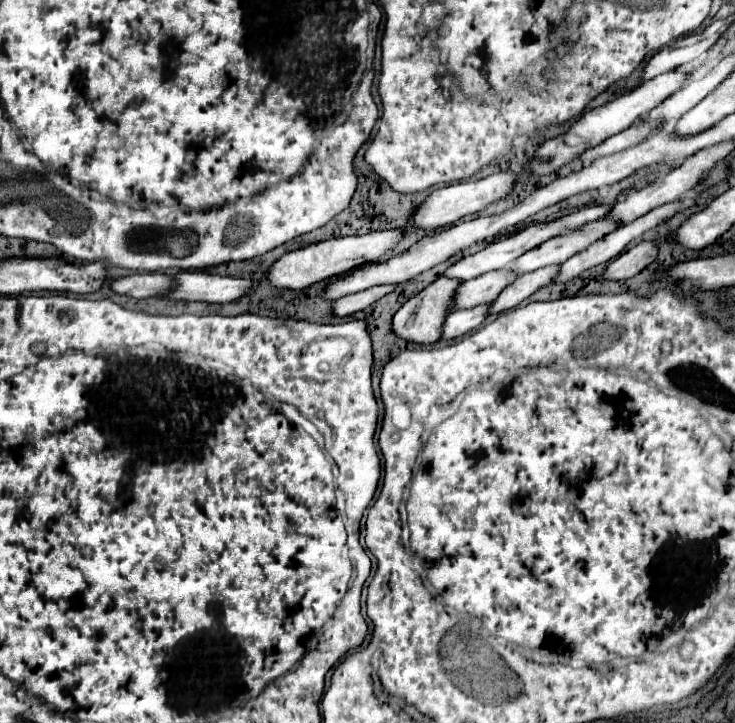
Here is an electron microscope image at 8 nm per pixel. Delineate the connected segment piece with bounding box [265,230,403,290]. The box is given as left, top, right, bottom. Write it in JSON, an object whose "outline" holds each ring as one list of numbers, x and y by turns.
{"outline":[[383,230,383,232,371,232,365,236,345,236,345,238,331,238,323,242,309,244,305,248,287,252,281,256,265,274,267,282,273,288,291,288,291,290,301,290,307,288,319,280,327,280,339,274,349,272,351,268,377,260,381,258,387,250,391,250,399,240,403,238,403,230]]}

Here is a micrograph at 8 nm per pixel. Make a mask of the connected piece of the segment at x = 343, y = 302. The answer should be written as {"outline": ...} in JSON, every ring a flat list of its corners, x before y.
{"outline":[[373,286,373,288,367,288,363,292,357,292,357,294,349,294,349,296,343,296,339,300,333,302,333,316,339,316,339,318,345,318,345,316,351,316,359,310,365,310,367,306,371,306,373,302,377,302,379,298,383,298,385,294,389,294,395,286]]}

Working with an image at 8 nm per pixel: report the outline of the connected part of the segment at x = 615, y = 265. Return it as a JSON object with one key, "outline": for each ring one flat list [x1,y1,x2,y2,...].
{"outline":[[641,242,635,248,617,256,613,262,609,262,601,274,601,280,613,282,613,280,631,278,639,274,647,264,651,264,655,256,657,256,657,246,653,242]]}

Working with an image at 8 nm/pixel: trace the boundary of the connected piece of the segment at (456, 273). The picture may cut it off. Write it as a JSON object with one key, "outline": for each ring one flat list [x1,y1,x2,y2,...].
{"outline":[[589,206,589,208,583,208,583,210,573,212,573,214,569,214,569,216,563,216,563,218,559,218,559,220,555,220,555,222,531,224,531,226,523,228,521,232,517,232,517,234,515,234,515,236,511,236,511,238,497,240,497,242,489,244,485,250,481,250,481,252,477,252,477,254,471,254,471,256,465,256,465,258,461,258,461,260,453,262,453,264,445,270,445,274,443,274,443,276,445,276,445,278,457,278,457,280,471,280,471,278,477,278,477,276,481,276,481,274,485,274,485,272,501,270,501,268,509,266,515,258,519,258,521,254,525,254,527,250,531,250,531,248,539,246,541,242,545,242,545,240,549,240,549,238,557,236,561,230,565,230,565,228,577,228,577,226,583,226,583,224,587,224,587,222,599,220,599,218,601,218,603,214,607,214,609,210,611,210,609,206]]}

